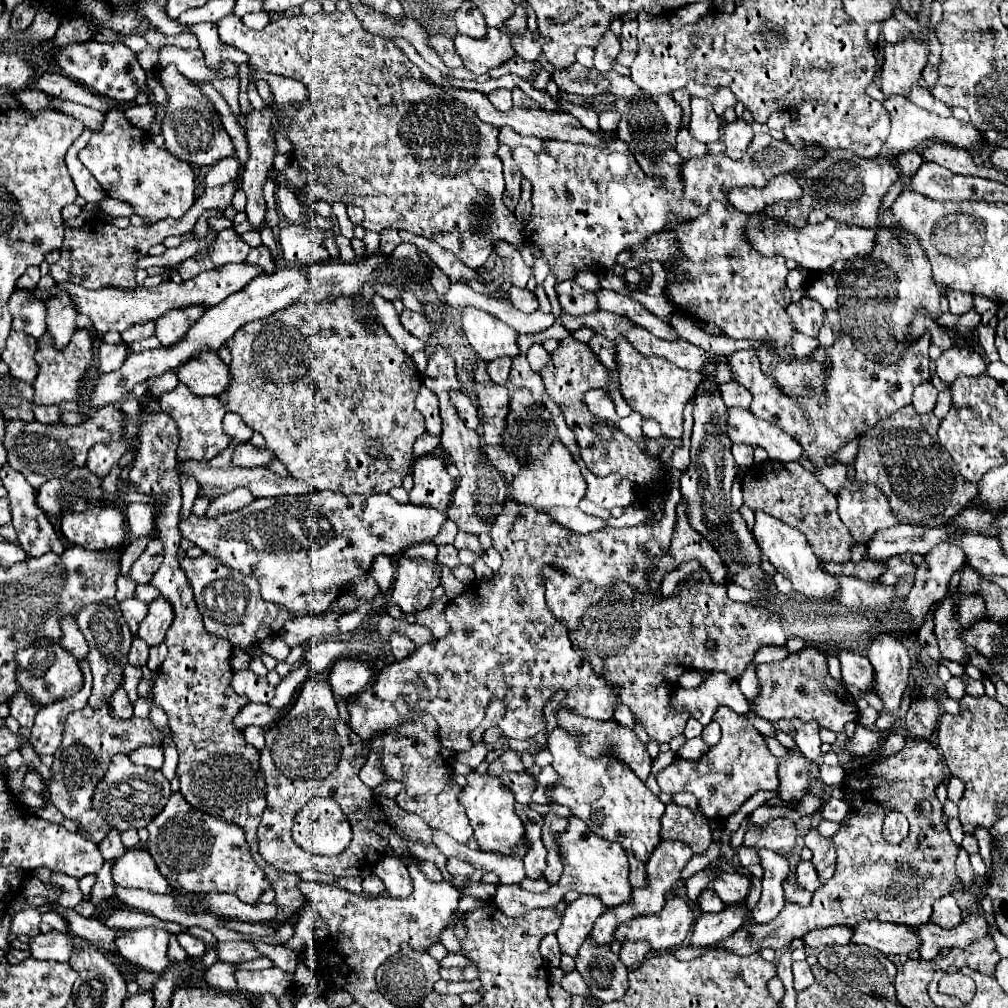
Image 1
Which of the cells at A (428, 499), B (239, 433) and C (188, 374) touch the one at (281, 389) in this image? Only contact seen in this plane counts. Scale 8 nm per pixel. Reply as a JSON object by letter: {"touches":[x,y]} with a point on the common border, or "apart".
{"A":{"touches":[412,464]},"B":{"touches":[242,419]},"C":{"touches":[229,379]}}

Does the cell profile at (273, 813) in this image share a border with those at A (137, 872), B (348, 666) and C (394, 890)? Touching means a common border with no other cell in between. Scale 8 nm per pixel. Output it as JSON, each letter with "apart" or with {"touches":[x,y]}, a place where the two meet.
{"A":"apart","B":{"touches":[330,688]},"C":{"touches":[378,860]}}

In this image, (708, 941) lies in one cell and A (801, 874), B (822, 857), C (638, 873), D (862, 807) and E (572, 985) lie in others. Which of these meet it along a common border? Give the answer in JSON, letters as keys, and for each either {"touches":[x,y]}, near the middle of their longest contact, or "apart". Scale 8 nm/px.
{"A":"apart","B":"apart","C":"apart","D":{"touches":[729,935]},"E":"apart"}

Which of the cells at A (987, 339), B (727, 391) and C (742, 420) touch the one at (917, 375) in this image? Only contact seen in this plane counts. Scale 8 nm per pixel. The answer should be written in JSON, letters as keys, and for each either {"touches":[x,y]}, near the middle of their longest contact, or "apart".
{"A":"apart","B":{"touches":[746,389]},"C":{"touches":[779,428]}}

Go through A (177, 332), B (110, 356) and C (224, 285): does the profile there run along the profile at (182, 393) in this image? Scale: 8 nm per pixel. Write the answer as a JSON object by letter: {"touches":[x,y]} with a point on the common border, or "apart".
{"A":"apart","B":"apart","C":"apart"}

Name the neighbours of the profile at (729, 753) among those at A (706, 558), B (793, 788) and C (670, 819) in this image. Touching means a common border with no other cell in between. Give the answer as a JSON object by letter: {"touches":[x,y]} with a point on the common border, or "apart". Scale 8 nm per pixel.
{"A":"apart","B":{"touches":[777,774]},"C":{"touches":[703,813]}}

